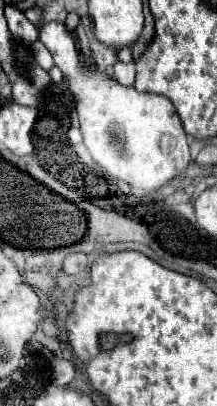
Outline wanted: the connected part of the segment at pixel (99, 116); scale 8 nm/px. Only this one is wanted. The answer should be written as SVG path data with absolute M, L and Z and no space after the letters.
M48 21L38 27L38 39L52 53L54 63L70 81L70 91L76 99L78 117L84 123L86 157L102 169L110 179L126 181L140 189L160 189L172 177L180 175L188 163L188 137L174 111L174 105L152 93L138 93L134 87L122 87L116 79L86 71L74 49L72 35L58 21Z

